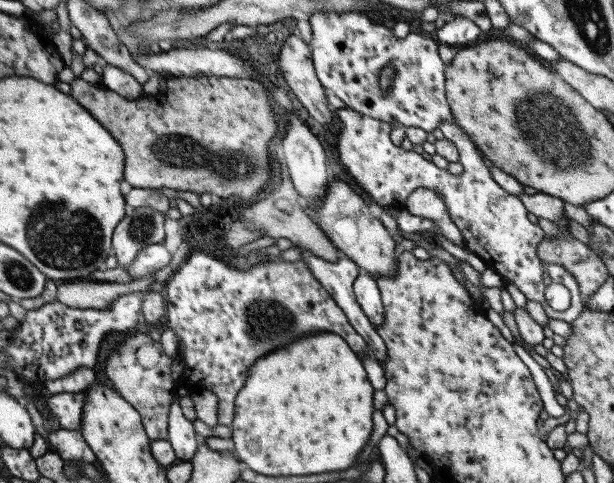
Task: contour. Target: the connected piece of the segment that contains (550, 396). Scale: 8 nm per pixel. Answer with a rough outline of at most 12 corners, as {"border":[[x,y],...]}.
{"border":[[515,344],[513,350],[531,372],[549,418],[563,416],[545,368]]}

